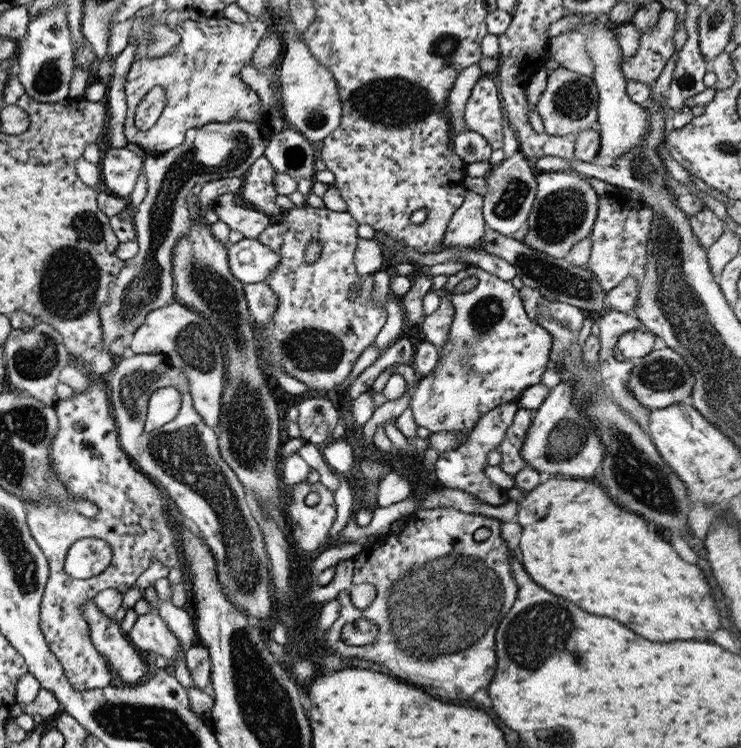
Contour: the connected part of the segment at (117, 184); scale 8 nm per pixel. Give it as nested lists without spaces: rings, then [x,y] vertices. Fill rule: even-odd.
[[[125,148],[102,150],[98,168],[101,182],[110,195],[123,200],[132,192],[137,175],[141,172],[143,160],[135,152]]]

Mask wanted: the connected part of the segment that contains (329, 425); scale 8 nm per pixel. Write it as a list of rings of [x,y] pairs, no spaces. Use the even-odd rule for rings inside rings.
[[[323,397],[305,398],[298,402],[297,410],[296,422],[299,427],[299,437],[317,447],[330,436],[340,418],[339,411]]]

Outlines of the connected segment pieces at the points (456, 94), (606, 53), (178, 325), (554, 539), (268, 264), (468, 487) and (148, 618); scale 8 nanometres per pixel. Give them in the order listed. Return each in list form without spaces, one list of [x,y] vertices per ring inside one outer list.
[[[474,63],[466,67],[455,80],[452,90],[449,92],[446,108],[451,114],[449,119],[454,131],[466,131],[466,126],[462,120],[465,111],[465,103],[470,96],[470,91],[481,77],[478,64]]]
[[[566,12],[555,22],[547,26],[548,38],[565,34],[565,32],[580,32],[585,36],[585,51],[588,60],[592,65],[592,74],[590,78],[595,84],[598,93],[598,103],[596,106],[596,122],[599,124],[599,150],[595,156],[594,162],[597,165],[606,167],[611,165],[619,155],[629,151],[629,149],[637,148],[639,141],[645,137],[648,130],[648,117],[645,110],[637,104],[629,101],[625,94],[626,79],[623,77],[620,66],[621,53],[619,45],[615,40],[613,30],[619,28],[623,24],[615,21],[609,21],[606,15],[598,18],[589,18],[581,13]]]
[[[177,302],[150,310],[145,320],[131,334],[129,348],[134,354],[165,355],[173,367],[183,371],[187,377],[191,407],[207,426],[212,429],[216,426],[221,390],[225,384],[224,356],[219,335],[206,318]]]
[[[550,476],[548,480],[543,483],[537,483],[529,493],[523,495],[523,499],[517,503],[517,524],[521,526],[521,534],[519,534],[519,552],[521,553],[521,566],[523,570],[529,575],[529,578],[541,586],[543,590],[559,596],[559,598],[565,598],[569,602],[573,602],[575,606],[579,606],[581,610],[589,612],[589,614],[597,614],[597,616],[609,616],[617,622],[621,622],[625,628],[633,630],[635,634],[643,636],[643,638],[649,638],[653,642],[669,642],[671,638],[673,640],[693,640],[693,638],[699,638],[699,640],[705,640],[715,628],[719,628],[719,616],[717,616],[717,608],[715,608],[715,602],[711,600],[711,596],[707,596],[707,584],[705,584],[705,578],[701,576],[699,568],[695,568],[693,564],[687,564],[683,562],[667,542],[663,542],[661,538],[657,538],[653,532],[649,532],[647,528],[646,520],[639,518],[637,514],[629,514],[629,512],[623,512],[621,508],[617,508],[611,500],[610,496],[604,491],[604,487],[595,480],[579,479],[579,478],[567,478],[563,476]]]
[[[254,238],[228,244],[225,252],[230,273],[243,284],[263,281],[279,262],[277,251]]]
[[[509,402],[504,405],[495,406],[493,410],[485,412],[475,426],[469,432],[467,439],[459,446],[450,451],[443,451],[437,455],[433,470],[440,486],[451,487],[457,490],[477,496],[479,500],[491,506],[501,506],[507,502],[506,489],[498,487],[485,475],[483,468],[487,466],[487,455],[489,451],[496,450],[505,431],[512,423],[515,411],[519,408],[517,402]]]
[[[157,612],[137,616],[126,635],[135,649],[152,651],[165,656],[167,658],[166,666],[172,665],[173,667],[175,654],[177,654],[180,644]]]

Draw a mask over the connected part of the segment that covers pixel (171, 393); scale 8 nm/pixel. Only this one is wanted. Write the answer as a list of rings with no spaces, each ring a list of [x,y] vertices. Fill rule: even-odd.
[[[173,386],[157,388],[147,398],[143,430],[151,431],[171,421],[180,407],[180,394]]]

